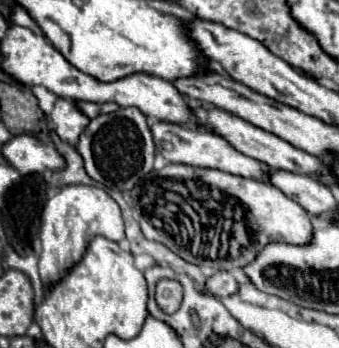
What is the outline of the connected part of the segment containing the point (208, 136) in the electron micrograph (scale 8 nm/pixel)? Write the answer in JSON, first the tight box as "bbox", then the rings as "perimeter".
{"bbox":[152,123,270,183],"perimeter":[[[156,123],[152,125],[152,135],[156,149],[172,163],[182,163],[182,165],[192,165],[192,167],[204,167],[204,169],[218,169],[226,171],[232,175],[240,177],[250,177],[256,181],[266,181],[270,183],[270,169],[260,163],[258,159],[252,159],[248,155],[240,155],[224,137],[208,131],[208,129],[198,129],[198,127],[186,127],[186,125],[172,125],[172,123]]]}

